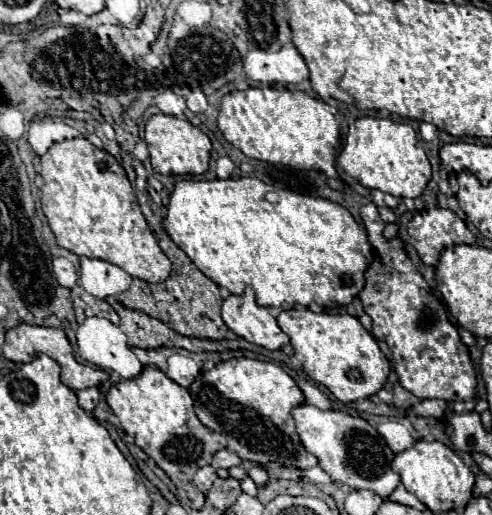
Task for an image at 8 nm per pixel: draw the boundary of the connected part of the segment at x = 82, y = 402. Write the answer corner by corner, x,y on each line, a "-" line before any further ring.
90,387
90,389
82,389
76,393
78,395
78,405
84,409
84,411
92,411
96,405
98,405
98,399
100,399
100,393
96,387

